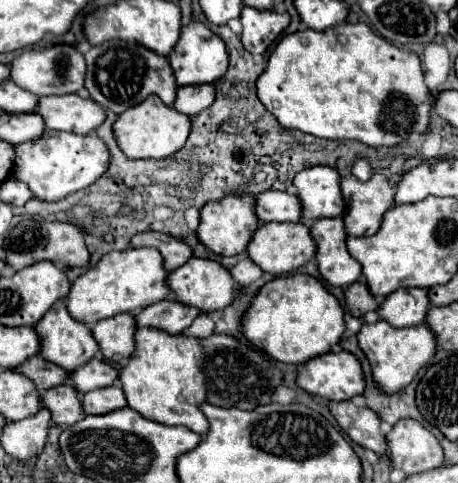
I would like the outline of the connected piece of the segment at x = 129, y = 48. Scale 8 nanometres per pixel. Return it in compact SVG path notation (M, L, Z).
M107 40L105 44L93 46L85 54L85 62L87 62L85 88L89 90L91 98L97 104L115 114L121 114L141 104L151 94L157 94L167 106L171 106L177 96L177 82L173 80L173 68L169 68L169 60L165 56L147 50L141 44Z

